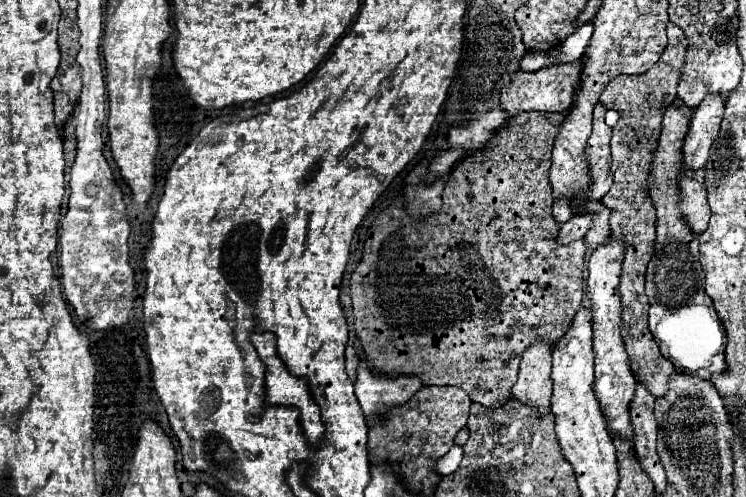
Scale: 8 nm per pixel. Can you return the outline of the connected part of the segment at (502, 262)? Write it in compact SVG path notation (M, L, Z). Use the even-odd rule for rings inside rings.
M522 112L518 114L508 128L502 128L498 136L488 144L488 148L476 156L466 158L460 162L452 174L446 180L444 196L442 196L442 210L436 216L430 216L428 220L408 220L404 216L404 198L402 194L378 214L378 218L368 228L368 238L364 244L362 260L358 262L356 272L350 278L350 296L352 296L352 310L354 310L354 326L356 334L362 342L362 348L366 352L368 364L386 376L394 374L414 374L422 380L422 384L438 384L438 386L458 386L462 388L474 402L486 406L486 408L502 408L510 400L512 386L518 380L518 366L522 360L524 350L528 350L536 342L548 342L552 348L560 342L560 336L566 334L570 328L574 314L578 312L578 306L582 304L584 296L584 280L582 280L582 268L584 268L584 256L586 248L584 242L578 240L568 246L556 244L556 232L560 230L560 224L556 224L552 216L552 186L548 182L548 170L550 170L550 156L554 138L560 132L560 124L566 120L566 114L550 114L550 112Z

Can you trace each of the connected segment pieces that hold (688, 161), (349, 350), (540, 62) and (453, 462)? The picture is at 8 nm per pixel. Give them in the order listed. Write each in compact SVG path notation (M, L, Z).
M710 94L694 110L690 132L684 140L684 166L680 176L690 168L702 168L710 156L710 146L720 132L720 122L724 114L724 98L720 94Z
M346 346L346 372L348 376L354 380L356 378L356 366L358 366L358 356L356 356L356 350L354 346Z
M528 52L528 54L524 56L520 68L528 70L528 72L532 72L532 70L540 70L540 68L546 64L548 56L550 56L548 52Z
M444 454L440 460L436 460L436 472L438 476L450 476L462 460L462 454Z

